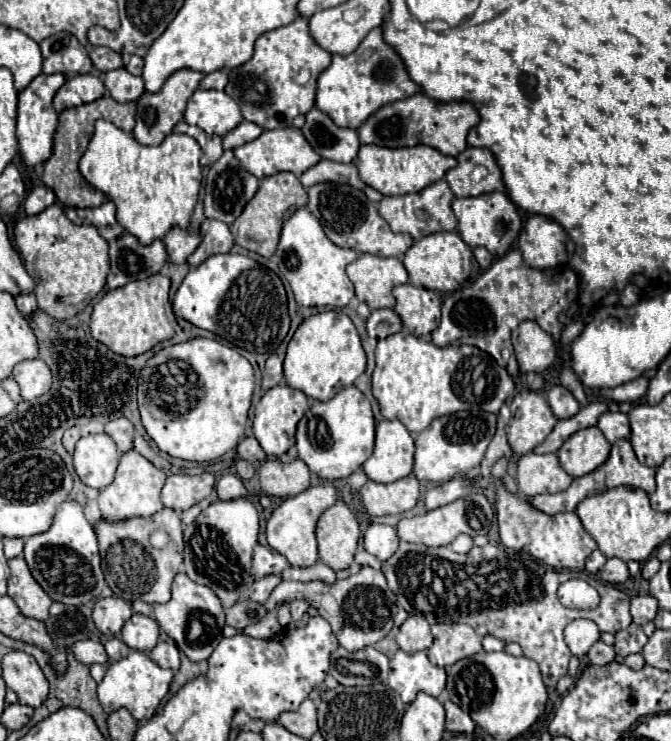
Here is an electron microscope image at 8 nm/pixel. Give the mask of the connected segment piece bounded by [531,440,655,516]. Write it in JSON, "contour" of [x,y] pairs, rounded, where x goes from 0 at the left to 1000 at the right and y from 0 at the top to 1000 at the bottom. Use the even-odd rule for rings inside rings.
{"contour":[[[923,594],[923,596],[911,605],[911,613],[908,613],[905,623],[902,623],[899,629],[893,629],[887,637],[881,637],[881,640],[875,640],[875,642],[869,642],[869,645],[857,645],[857,648],[851,650],[851,656],[848,656],[845,661],[839,661],[839,664],[830,664],[830,667],[803,667],[803,669],[791,672],[791,680],[794,680],[800,688],[806,688],[806,691],[812,691],[812,694],[821,694],[821,696],[824,696],[824,694],[833,694],[833,691],[854,691],[866,675],[872,675],[875,669],[884,669],[884,667],[899,664],[902,656],[905,656],[905,659],[940,656],[940,659],[955,659],[955,661],[961,661],[964,667],[973,667],[973,661],[976,661],[976,634],[967,632],[967,629],[958,629],[958,626],[949,621],[949,615],[946,615],[946,610],[943,610],[937,594]]]}

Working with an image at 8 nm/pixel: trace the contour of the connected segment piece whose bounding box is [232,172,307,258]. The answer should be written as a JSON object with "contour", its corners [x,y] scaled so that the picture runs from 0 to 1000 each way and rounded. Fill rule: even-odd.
{"contour":[[[416,232],[416,235],[392,240],[383,262],[374,267],[374,273],[365,278],[362,289],[347,302],[346,312],[350,328],[368,335],[368,337],[389,343],[392,348],[404,348],[410,343],[422,300],[443,281],[452,281],[452,278],[458,278],[458,259],[440,235]]]}

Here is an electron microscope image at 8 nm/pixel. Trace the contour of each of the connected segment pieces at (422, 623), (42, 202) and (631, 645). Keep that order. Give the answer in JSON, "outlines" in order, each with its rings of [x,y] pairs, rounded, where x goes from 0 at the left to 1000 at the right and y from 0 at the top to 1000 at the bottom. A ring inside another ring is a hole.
{"outlines":[[[[627,829],[610,831],[592,856],[592,869],[598,877],[618,883],[627,877],[636,877],[645,869],[645,858],[639,850],[639,839]]],[[[55,251],[37,270],[37,286],[40,289],[58,289],[61,283],[82,275],[82,262],[70,251]]],[[[940,842],[917,856],[917,880],[923,888],[931,888],[943,880],[955,880],[961,869],[964,869],[964,858],[952,842]]]]}

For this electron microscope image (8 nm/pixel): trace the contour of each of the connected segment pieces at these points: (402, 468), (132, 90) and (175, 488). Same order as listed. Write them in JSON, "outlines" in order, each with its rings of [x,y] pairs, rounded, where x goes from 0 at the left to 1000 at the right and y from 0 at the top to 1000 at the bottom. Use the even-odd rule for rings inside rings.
{"outlines":[[[[568,567],[562,572],[559,607],[541,626],[556,650],[589,650],[615,637],[615,591],[595,567]]],[[[174,92],[174,94],[159,97],[154,111],[156,111],[156,119],[162,121],[162,127],[180,140],[204,135],[216,124],[213,105],[192,100],[186,92]]],[[[303,637],[294,642],[252,642],[243,656],[240,675],[249,686],[279,688],[303,672],[314,669],[317,656],[320,642],[314,637]]]]}

